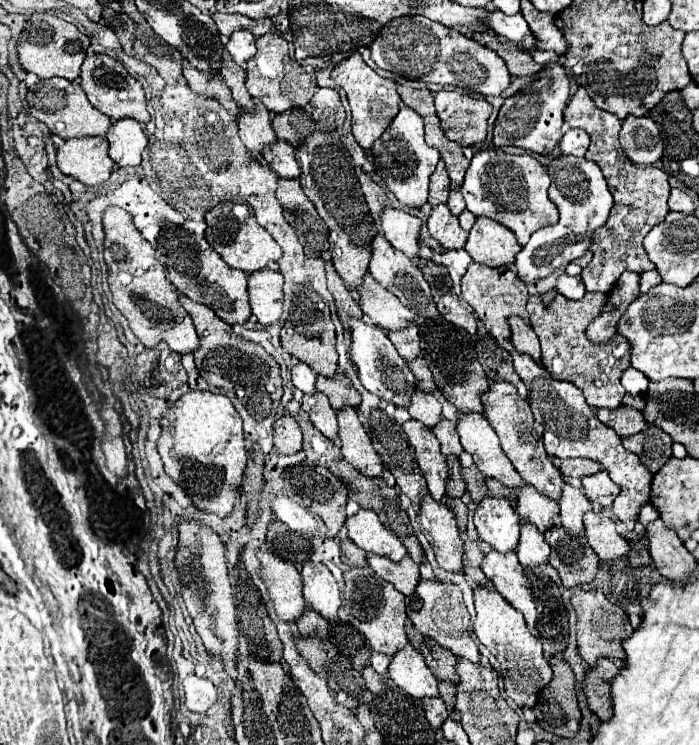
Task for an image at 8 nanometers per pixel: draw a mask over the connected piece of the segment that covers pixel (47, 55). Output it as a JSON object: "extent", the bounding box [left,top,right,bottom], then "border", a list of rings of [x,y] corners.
{"extent":[18,12,88,80],"border":[[[40,12],[30,16],[30,22],[18,40],[18,62],[26,72],[36,74],[38,78],[42,78],[42,74],[50,74],[50,78],[60,76],[66,80],[76,80],[80,76],[80,66],[88,46],[88,36],[80,32],[74,24],[60,20],[52,14]]]}

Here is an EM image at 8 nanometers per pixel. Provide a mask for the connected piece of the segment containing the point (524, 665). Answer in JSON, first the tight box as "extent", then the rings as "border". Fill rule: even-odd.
{"extent":[472,584,552,708],"border":[[[492,584],[474,588],[474,606],[476,606],[476,620],[472,624],[472,632],[500,662],[500,672],[504,678],[506,694],[518,706],[532,708],[534,702],[538,700],[536,696],[540,694],[542,686],[548,686],[552,678],[552,668],[544,660],[540,640],[530,634],[524,622],[524,616],[516,608],[512,608]]]}

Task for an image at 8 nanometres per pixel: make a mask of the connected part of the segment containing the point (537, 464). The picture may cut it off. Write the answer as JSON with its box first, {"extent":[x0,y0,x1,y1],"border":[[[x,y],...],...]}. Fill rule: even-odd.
{"extent":[482,380,562,500],"border":[[[502,380],[492,382],[488,390],[482,394],[482,404],[484,404],[484,416],[488,424],[498,434],[504,454],[508,456],[516,472],[522,476],[522,480],[530,482],[538,492],[546,494],[548,498],[558,500],[558,494],[562,494],[562,476],[558,468],[552,464],[552,458],[544,450],[542,424],[534,420],[528,402],[518,394],[516,386],[510,382],[502,382]]]}

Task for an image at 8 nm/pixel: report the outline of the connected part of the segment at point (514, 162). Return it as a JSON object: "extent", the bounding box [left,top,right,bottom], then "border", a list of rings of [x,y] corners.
{"extent":[462,150,558,246],"border":[[[480,150],[474,154],[472,164],[466,170],[462,194],[466,208],[474,216],[486,216],[504,224],[516,234],[518,244],[526,246],[536,230],[558,222],[558,208],[550,202],[550,198],[546,198],[548,186],[550,176],[546,174],[546,168],[530,154],[514,156],[504,150]]]}

